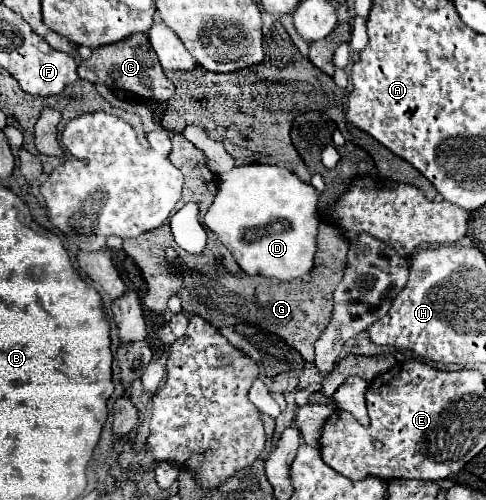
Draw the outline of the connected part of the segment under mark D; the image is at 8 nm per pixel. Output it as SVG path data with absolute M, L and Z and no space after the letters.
M254 162L235 166L233 170L221 174L217 186L219 188L215 200L201 222L225 244L225 248L233 254L235 262L245 274L259 274L277 280L295 280L311 270L315 256L315 234L319 226L317 190L311 184L301 182L287 168Z

